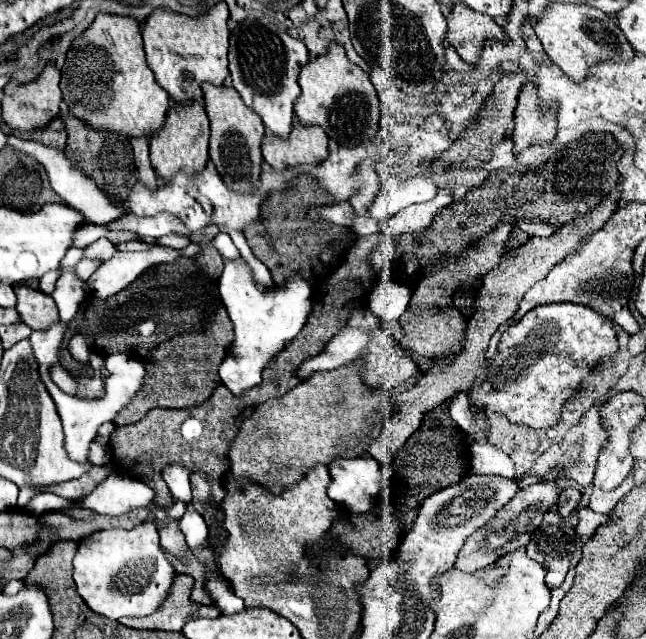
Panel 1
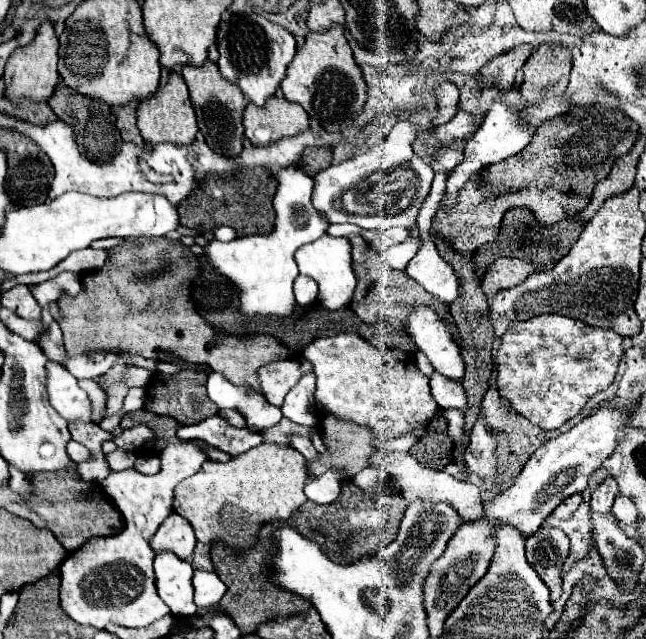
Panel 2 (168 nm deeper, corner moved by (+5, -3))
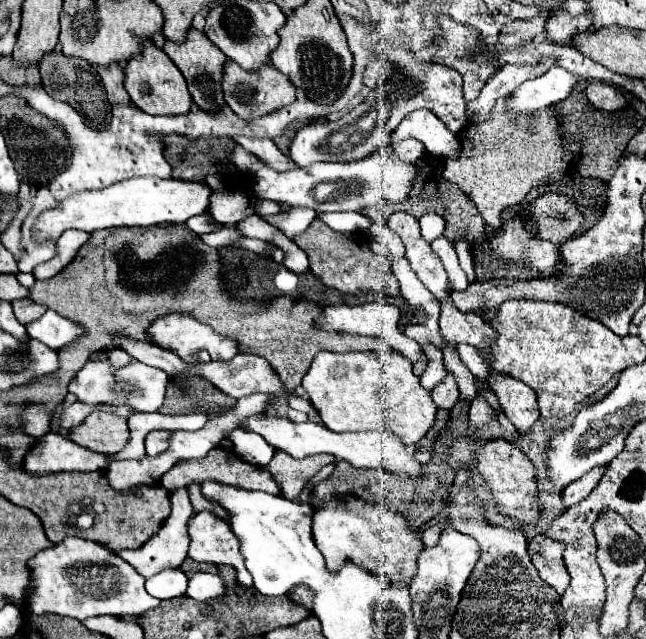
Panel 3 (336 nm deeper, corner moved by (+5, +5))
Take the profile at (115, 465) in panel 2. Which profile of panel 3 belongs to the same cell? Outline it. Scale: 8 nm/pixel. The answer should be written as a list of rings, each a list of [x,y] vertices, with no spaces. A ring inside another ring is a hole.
[[[51,432],[25,456],[25,470],[31,474],[49,474],[61,470],[105,470],[110,462],[111,454],[89,450],[59,432]]]

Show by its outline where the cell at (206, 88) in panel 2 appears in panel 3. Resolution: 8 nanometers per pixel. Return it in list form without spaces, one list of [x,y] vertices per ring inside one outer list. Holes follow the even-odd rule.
[[[191,28],[191,34],[187,38],[187,42],[183,44],[173,44],[173,42],[165,42],[163,52],[169,54],[169,58],[177,64],[177,68],[183,72],[187,86],[189,86],[189,94],[193,98],[193,102],[197,104],[199,110],[207,110],[209,114],[217,112],[217,106],[225,106],[225,98],[223,98],[223,68],[225,68],[225,54],[217,50],[217,46],[199,30]]]

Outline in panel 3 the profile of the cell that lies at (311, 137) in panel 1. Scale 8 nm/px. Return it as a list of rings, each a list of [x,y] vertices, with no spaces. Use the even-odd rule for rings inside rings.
[[[227,60],[227,70],[223,76],[223,92],[227,98],[227,106],[243,120],[253,120],[253,118],[261,118],[267,114],[273,114],[275,110],[293,104],[295,98],[295,86],[279,74],[279,70],[275,70],[273,66],[263,66],[263,70],[255,72],[255,74],[247,74],[241,66],[235,66],[235,62]]]

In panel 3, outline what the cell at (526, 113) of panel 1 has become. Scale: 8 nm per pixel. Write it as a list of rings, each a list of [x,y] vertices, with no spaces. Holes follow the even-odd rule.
[[[557,10],[547,18],[545,40],[559,46],[571,46],[575,36],[587,32],[589,28],[591,28],[591,18],[587,18],[587,14],[573,18],[565,10]]]

